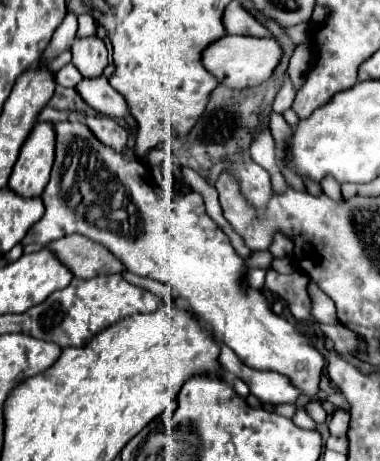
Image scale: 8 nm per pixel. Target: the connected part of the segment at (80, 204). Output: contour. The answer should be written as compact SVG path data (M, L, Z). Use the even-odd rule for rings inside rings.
M70 120L56 122L54 132L56 132L56 158L54 158L50 182L42 194L46 212L30 228L22 244L26 246L36 242L40 246L46 246L68 234L82 234L102 244L116 258L120 258L120 262L130 272L144 278L160 280L168 284L174 294L188 300L192 310L214 330L216 338L226 346L230 346L236 352L236 356L242 362L246 362L246 366L256 370L272 370L286 376L300 390L300 394L312 400L320 392L320 380L324 374L324 356L310 340L310 336L306 336L294 324L290 324L288 320L272 312L272 306L268 304L262 290L256 290L246 282L244 258L238 256L238 252L230 244L230 238L206 214L202 196L198 192L188 192L188 194L180 194L178 190L164 192L150 176L148 166L144 166L140 160L134 160L132 156L120 154L110 146L102 144L84 122L70 122ZM68 154L72 156L74 176L64 178L62 172L64 172ZM136 198L148 198L152 200L152 204L136 204Z

